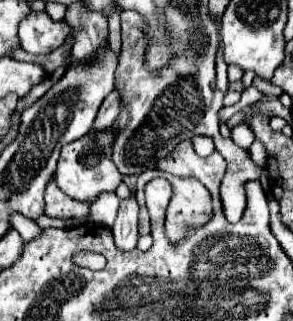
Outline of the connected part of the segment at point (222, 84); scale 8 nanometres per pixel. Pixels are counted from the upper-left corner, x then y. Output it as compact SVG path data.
M219 45L219 53L217 53L217 89L221 93L227 93L229 81L227 81L227 63L221 59L221 45Z

